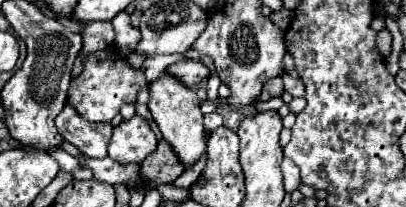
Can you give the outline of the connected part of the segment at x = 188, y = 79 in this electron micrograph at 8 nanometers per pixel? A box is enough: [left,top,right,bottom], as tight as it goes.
[167,60,209,88]

